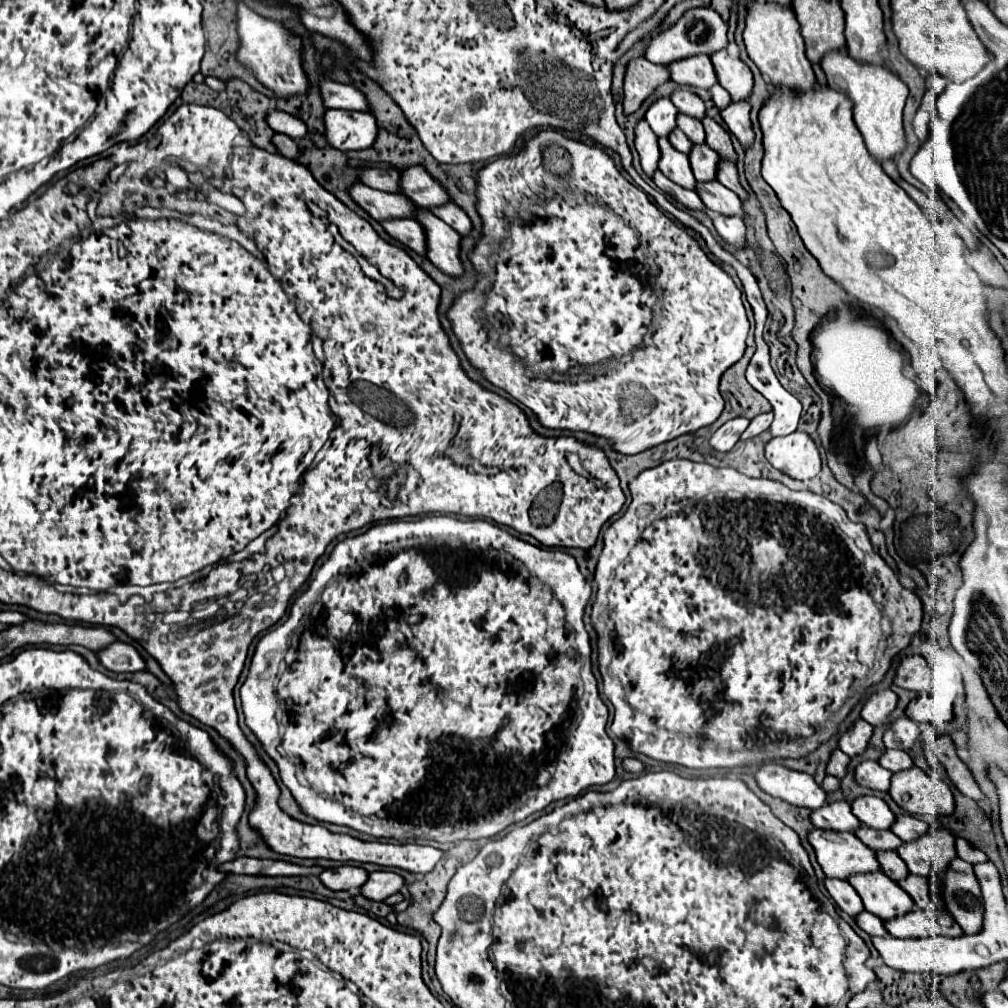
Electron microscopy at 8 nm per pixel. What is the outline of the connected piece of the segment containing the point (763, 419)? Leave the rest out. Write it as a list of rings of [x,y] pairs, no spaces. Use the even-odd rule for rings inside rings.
[[[772,411],[754,417],[754,419],[750,421],[750,427],[742,433],[742,439],[748,439],[748,437],[756,437],[756,435],[760,435],[762,431],[766,431],[766,429],[770,427],[772,419],[774,419],[774,417],[772,417]]]

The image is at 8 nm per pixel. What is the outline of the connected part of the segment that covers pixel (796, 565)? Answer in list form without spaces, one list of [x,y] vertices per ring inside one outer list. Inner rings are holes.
[[[688,459],[664,461],[642,471],[630,483],[630,493],[630,507],[604,533],[604,549],[594,573],[598,594],[590,617],[598,633],[598,661],[604,682],[603,692],[616,709],[612,731],[616,737],[626,741],[634,753],[644,753],[656,761],[678,763],[692,769],[750,767],[776,759],[802,759],[814,751],[812,747],[818,749],[836,735],[838,725],[864,699],[869,687],[884,680],[893,658],[910,645],[912,637],[922,627],[918,595],[902,587],[896,573],[873,550],[864,525],[851,521],[841,506],[824,495],[812,491],[792,491],[780,481],[750,479],[736,469],[718,469],[708,463],[696,463]],[[852,555],[865,556],[861,563],[856,563]],[[634,717],[646,719],[650,727],[638,727]]]

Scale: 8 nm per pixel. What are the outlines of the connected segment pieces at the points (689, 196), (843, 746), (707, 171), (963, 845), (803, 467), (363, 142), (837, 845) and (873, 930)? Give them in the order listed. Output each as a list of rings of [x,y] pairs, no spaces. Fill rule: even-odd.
[[[656,171],[656,173],[654,173],[652,181],[656,183],[656,187],[658,187],[658,189],[662,189],[662,191],[664,191],[668,197],[672,197],[674,201],[682,203],[688,211],[700,211],[700,213],[702,213],[702,211],[706,211],[706,205],[700,201],[698,193],[688,191],[688,189],[682,189],[680,185],[672,183],[670,179],[666,179],[660,171]]]
[[[864,719],[856,721],[852,725],[852,729],[848,733],[842,735],[842,739],[838,741],[838,749],[844,751],[848,757],[856,757],[862,755],[868,749],[868,743],[872,739],[872,725],[868,725]]]
[[[694,145],[690,153],[690,165],[696,181],[708,183],[708,181],[714,181],[718,175],[720,157],[712,149],[708,149],[708,145]]]
[[[956,837],[956,845],[958,845],[958,857],[964,859],[964,861],[968,861],[968,863],[972,863],[972,865],[976,865],[976,863],[988,863],[990,861],[986,853],[982,853],[976,847],[972,847],[966,839]]]
[[[794,431],[786,437],[774,437],[766,445],[766,459],[782,473],[806,481],[820,473],[820,453],[808,433]]]
[[[328,109],[324,123],[328,143],[340,151],[368,149],[376,141],[376,119],[372,113]]]
[[[814,829],[810,831],[808,841],[812,843],[826,877],[848,881],[848,877],[856,873],[882,871],[876,853],[868,849],[854,833]]]
[[[868,911],[860,913],[860,915],[856,917],[856,923],[858,923],[858,927],[860,927],[862,931],[866,931],[866,933],[872,935],[872,937],[888,937],[888,931],[884,929],[884,921],[882,921],[880,917],[868,913]]]

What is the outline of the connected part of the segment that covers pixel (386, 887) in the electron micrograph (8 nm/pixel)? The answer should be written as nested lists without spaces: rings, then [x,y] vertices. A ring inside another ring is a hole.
[[[374,871],[374,873],[368,875],[368,881],[362,885],[360,891],[368,899],[384,901],[386,897],[398,893],[404,885],[406,885],[406,881],[398,873],[392,873],[392,871]]]

